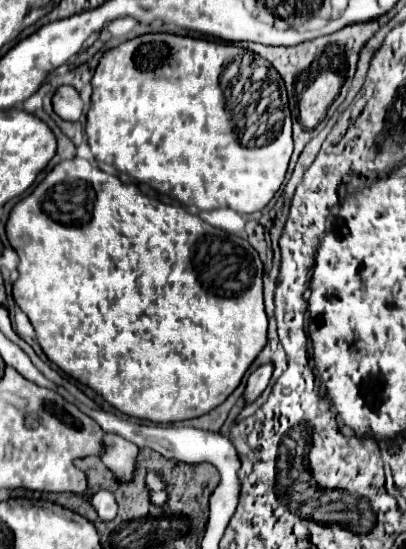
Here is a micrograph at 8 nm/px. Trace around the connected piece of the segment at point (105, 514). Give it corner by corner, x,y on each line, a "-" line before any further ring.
99,490
92,496
92,506
96,508
96,512
102,520
112,520
117,515
118,504
112,493
107,490

